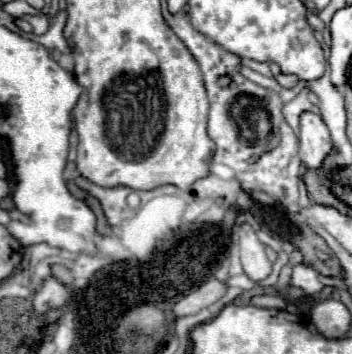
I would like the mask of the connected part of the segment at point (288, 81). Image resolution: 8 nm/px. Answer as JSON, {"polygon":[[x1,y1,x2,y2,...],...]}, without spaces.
{"polygon":[[270,64,270,70,272,70,272,76,276,78,276,82,278,82,280,86,284,86,284,88,294,88,294,86,296,86,294,76,286,76,286,74,278,72,278,66,276,66,276,64]]}

